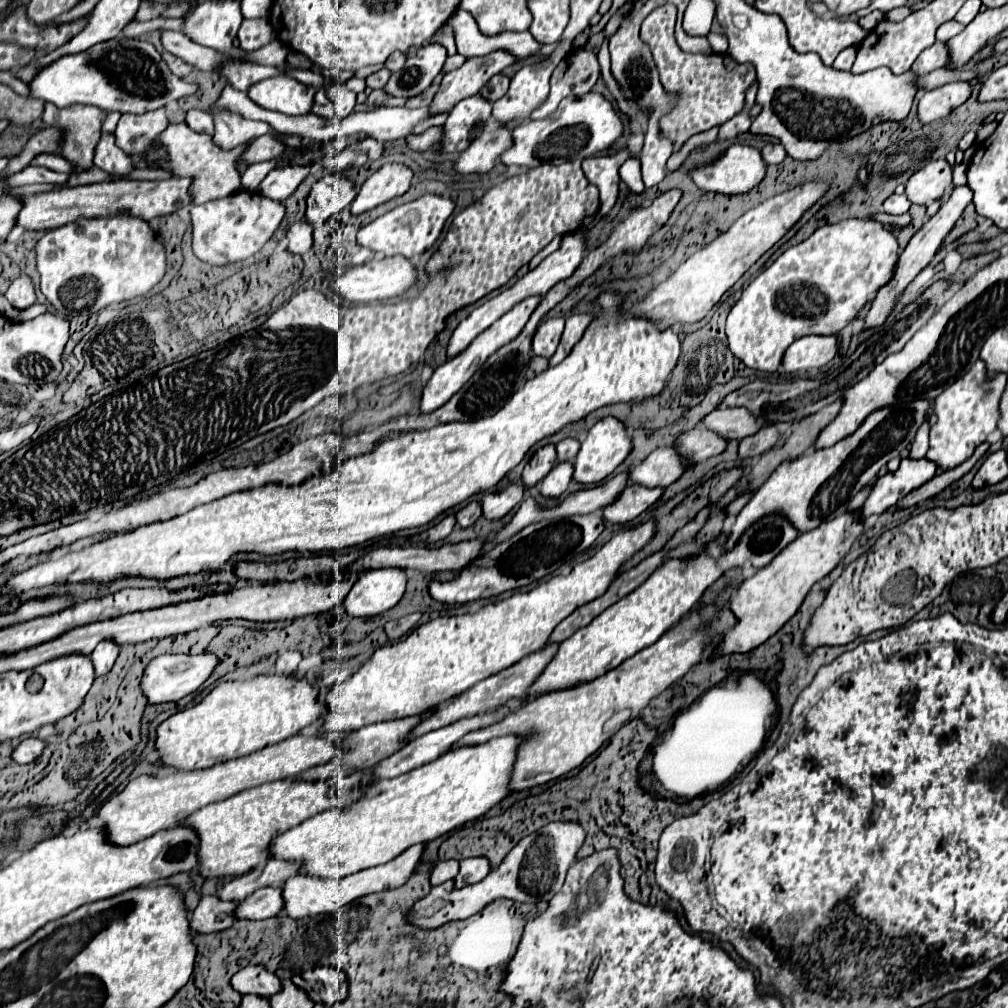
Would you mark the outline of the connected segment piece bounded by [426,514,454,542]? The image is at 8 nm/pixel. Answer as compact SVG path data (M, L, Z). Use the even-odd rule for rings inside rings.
M446 516L442 522L438 522L436 526L432 526L428 532L426 532L426 542L438 542L438 540L444 540L450 532L454 530L454 516Z

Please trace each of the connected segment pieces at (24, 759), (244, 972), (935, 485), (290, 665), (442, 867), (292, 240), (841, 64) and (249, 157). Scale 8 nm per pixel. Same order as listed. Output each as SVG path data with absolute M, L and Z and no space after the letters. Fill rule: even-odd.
M26 738L26 740L22 740L22 742L16 746L12 758L14 758L14 762L18 762L18 764L30 764L30 762L34 762L36 758L42 756L44 746L46 746L46 744L44 744L42 740L38 740L38 738Z
M246 966L232 976L232 988L240 994L256 994L262 998L270 998L272 994L282 990L282 982L264 966Z
M988 444L978 446L976 452L974 452L966 462L962 462L960 466L956 466L956 468L952 468L952 470L946 470L946 472L942 472L942 474L936 474L936 476L934 476L932 480L928 480L924 486L920 486L920 488L912 490L912 494L904 496L904 498L898 502L896 510L912 508L912 506L916 506L916 504L922 502L922 500L934 498L934 496L940 494L946 486L950 486L952 482L956 482L956 480L960 480L964 474L968 474L968 472L972 470L972 466L974 466L974 464L976 464L984 454L986 454L986 450L988 450Z
M284 652L276 660L276 672L278 674L296 674L298 664L302 660L300 652Z
M444 860L444 862L438 862L430 874L430 884L432 886L438 886L446 880L452 880L454 876L458 874L458 862L456 860Z
M302 220L302 222L294 222L288 232L288 250L292 250L292 254L304 254L306 250L312 248L312 226Z
M850 46L850 48L846 48L846 50L842 50L838 54L834 68L838 68L838 70L850 70L852 64L854 64L854 58L856 58L856 48Z
M270 134L260 136L250 146L244 148L244 154L236 162L236 168L238 168L238 172L242 172L246 166L256 164L256 162L262 162L262 160L270 160L272 156L278 156L278 152L282 152L282 150L286 150L286 146L282 146Z

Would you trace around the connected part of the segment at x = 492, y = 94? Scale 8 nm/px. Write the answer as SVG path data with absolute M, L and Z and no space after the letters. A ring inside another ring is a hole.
M496 74L494 78L488 80L488 86L484 86L484 90L480 90L480 94L484 98L488 98L488 102L496 102L498 98L502 98L508 90L510 78L506 74Z

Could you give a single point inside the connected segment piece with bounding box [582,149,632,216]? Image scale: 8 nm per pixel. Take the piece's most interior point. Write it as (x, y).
(603, 172)

